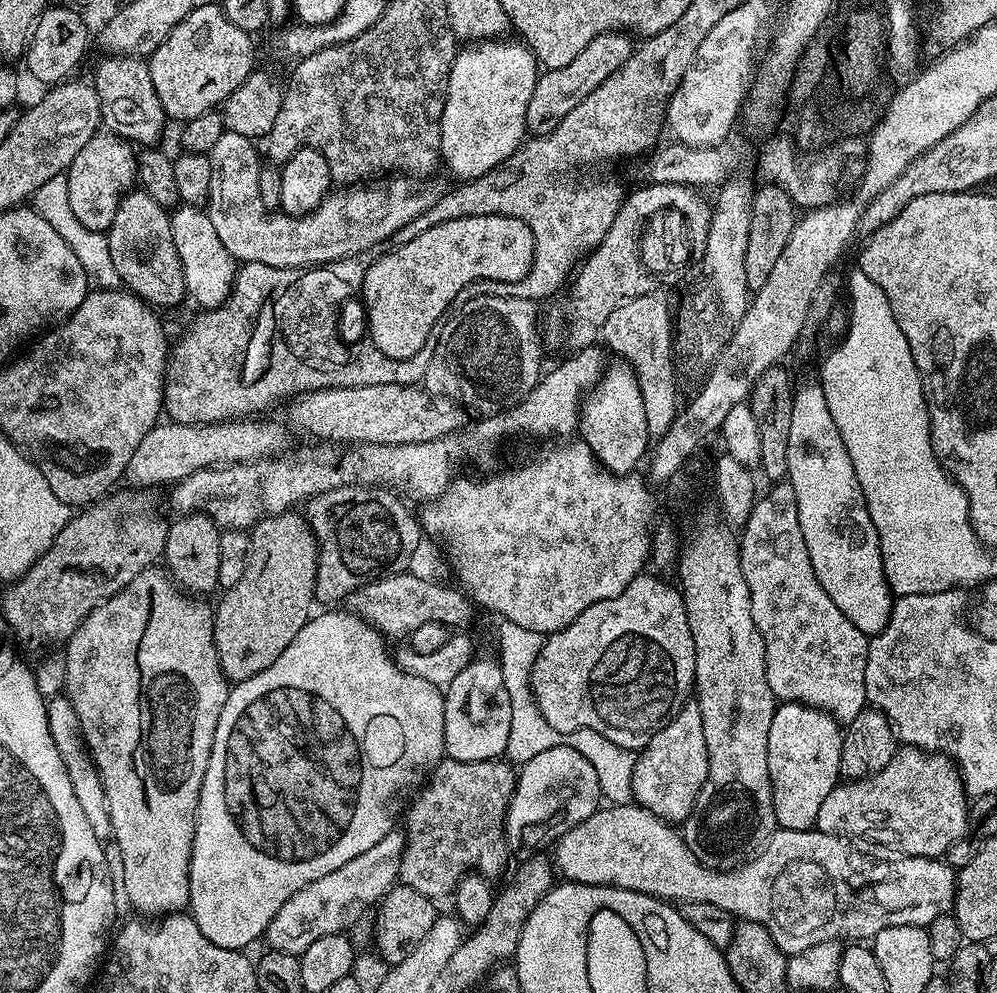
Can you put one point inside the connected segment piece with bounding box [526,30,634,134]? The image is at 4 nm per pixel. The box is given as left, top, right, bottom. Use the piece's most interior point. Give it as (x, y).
(557, 90)

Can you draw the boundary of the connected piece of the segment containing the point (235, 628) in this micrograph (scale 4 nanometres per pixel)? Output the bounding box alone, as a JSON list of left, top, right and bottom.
[216,514,318,682]

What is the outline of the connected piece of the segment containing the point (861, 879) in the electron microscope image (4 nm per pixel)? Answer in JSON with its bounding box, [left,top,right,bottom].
[550,802,956,957]

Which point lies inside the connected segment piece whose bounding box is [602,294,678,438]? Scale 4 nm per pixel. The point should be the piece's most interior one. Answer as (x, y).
(641, 330)

